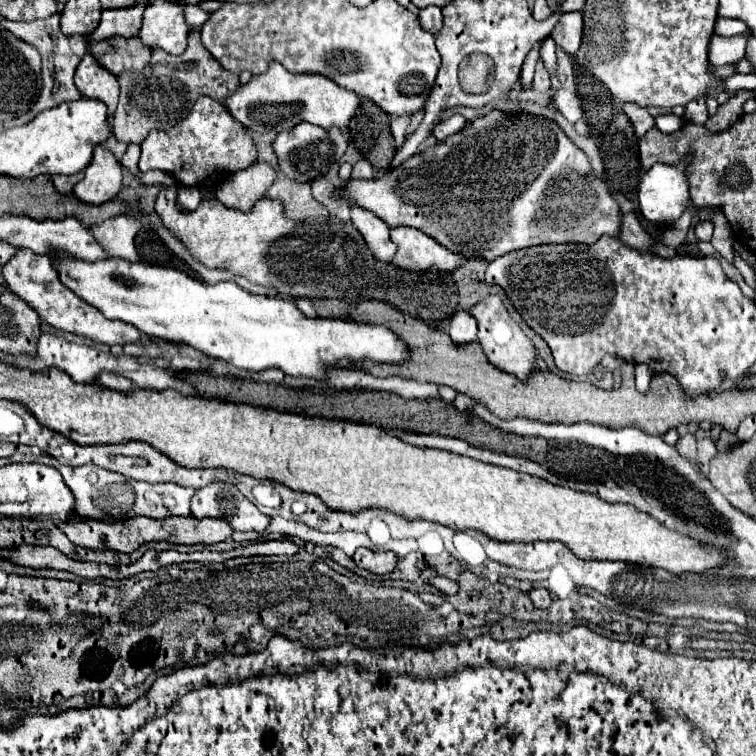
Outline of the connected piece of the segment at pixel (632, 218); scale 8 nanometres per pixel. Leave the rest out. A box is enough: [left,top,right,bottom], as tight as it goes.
[619,212,655,252]

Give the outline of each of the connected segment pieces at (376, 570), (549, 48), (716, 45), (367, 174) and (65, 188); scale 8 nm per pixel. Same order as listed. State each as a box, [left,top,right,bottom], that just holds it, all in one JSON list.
[[353,548,397,574],[541,38,555,72],[709,28,751,66],[351,160,377,180],[53,172,83,194]]

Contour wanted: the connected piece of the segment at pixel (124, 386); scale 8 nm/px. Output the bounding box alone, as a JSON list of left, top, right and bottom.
[99,372,133,392]

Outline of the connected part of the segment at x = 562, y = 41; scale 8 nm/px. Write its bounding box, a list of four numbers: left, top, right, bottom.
[551,12,583,54]

